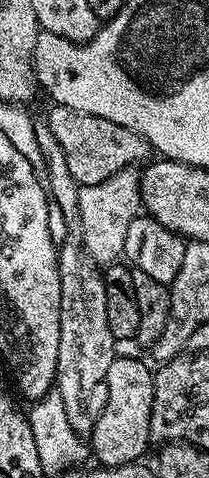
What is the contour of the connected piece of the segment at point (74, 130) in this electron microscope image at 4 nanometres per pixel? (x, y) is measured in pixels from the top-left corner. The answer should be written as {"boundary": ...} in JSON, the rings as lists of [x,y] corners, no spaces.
{"boundary":[[[52,105],[50,109],[45,118],[45,124],[57,138],[61,152],[65,152],[65,164],[69,164],[69,172],[73,180],[80,186],[99,184],[101,180],[109,180],[109,176],[113,176],[118,170],[125,170],[132,164],[142,163],[144,161],[142,158],[149,154],[147,143],[121,124],[113,124],[104,118],[77,112],[73,108],[64,106]]]}

